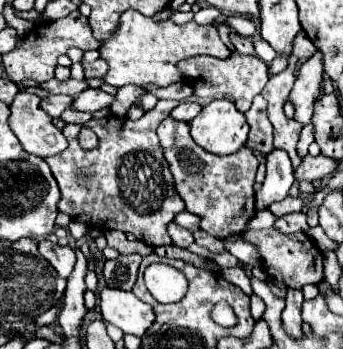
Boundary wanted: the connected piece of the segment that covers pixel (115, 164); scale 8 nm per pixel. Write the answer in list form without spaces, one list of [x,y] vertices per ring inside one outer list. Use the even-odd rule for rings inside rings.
[[[159,100],[157,106],[145,112],[137,122],[127,118],[119,120],[115,116],[101,120],[91,118],[83,126],[91,128],[99,136],[99,148],[95,150],[83,150],[77,144],[77,130],[83,126],[67,124],[63,134],[69,148],[57,156],[45,158],[61,190],[59,212],[69,214],[75,222],[83,222],[99,230],[121,230],[125,234],[133,234],[149,246],[171,244],[167,224],[185,210],[185,202],[175,190],[175,180],[169,172],[169,164],[163,156],[156,131],[177,104],[177,100]],[[77,170],[91,174],[85,190],[77,190]]]

